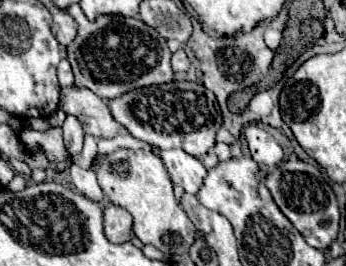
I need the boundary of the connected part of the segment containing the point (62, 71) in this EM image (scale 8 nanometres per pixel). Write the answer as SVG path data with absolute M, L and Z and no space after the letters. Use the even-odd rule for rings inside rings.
M61 60L59 66L57 66L57 76L59 76L59 84L65 88L65 86L73 86L73 72L71 72L71 66L67 60Z

